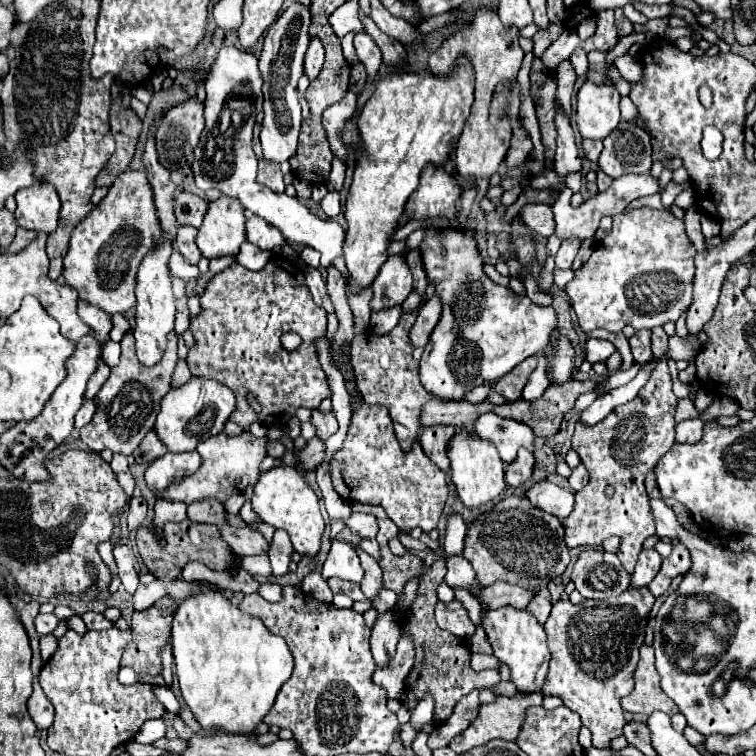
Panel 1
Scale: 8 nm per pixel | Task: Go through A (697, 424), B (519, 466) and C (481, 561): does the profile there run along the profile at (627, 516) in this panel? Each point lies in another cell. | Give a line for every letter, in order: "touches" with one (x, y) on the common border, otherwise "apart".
A: touches (674, 432)
B: apart
C: touches (564, 535)

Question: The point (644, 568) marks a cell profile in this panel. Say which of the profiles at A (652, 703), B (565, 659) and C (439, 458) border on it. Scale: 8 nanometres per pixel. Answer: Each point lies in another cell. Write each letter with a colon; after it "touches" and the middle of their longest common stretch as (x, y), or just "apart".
A: apart
B: touches (637, 587)
C: apart

